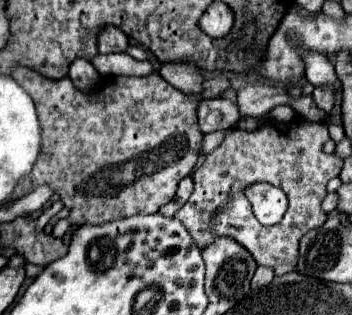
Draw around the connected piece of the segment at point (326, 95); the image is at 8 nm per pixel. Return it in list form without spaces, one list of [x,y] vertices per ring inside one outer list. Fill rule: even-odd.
[[[315,88],[313,90],[313,104],[325,112],[329,112],[333,108],[333,102],[335,102],[335,94],[329,90],[329,88]]]

